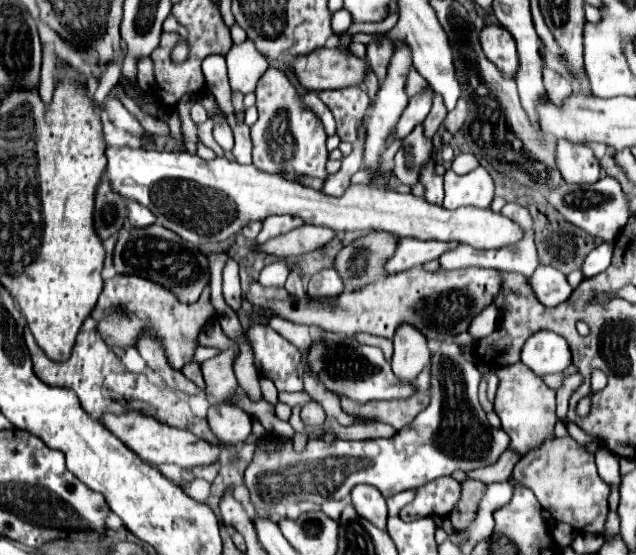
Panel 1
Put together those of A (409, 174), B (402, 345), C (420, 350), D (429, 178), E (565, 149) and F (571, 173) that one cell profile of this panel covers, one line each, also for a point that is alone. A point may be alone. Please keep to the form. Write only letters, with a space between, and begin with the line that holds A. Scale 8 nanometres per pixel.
A
B C
D
E F

